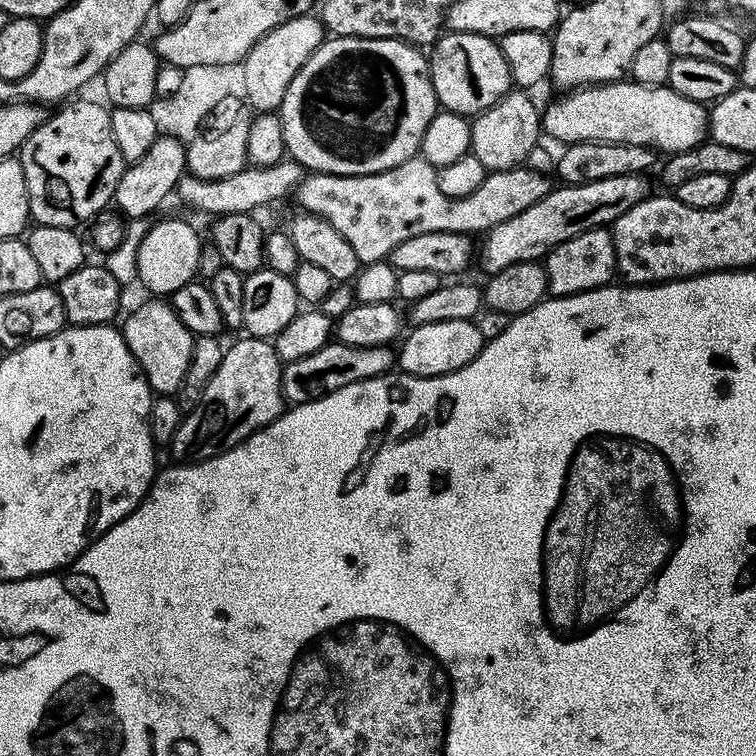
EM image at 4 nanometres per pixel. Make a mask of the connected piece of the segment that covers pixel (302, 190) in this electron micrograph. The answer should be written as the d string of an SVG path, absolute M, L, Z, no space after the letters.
M417 154L411 160L402 162L398 166L394 166L385 172L375 172L369 176L332 176L328 172L312 172L305 175L305 178L294 191L294 199L301 204L303 211L310 216L321 216L326 222L330 222L330 226L334 226L334 230L338 230L338 234L342 234L342 238L346 238L346 242L350 242L350 246L354 249L354 254L358 254L361 265L373 264L379 260L391 257L394 246L398 246L398 242L406 242L406 238L415 238L417 234L438 234L439 232L453 232L454 234L462 234L463 236L472 236L486 234L494 226L498 226L502 222L506 222L510 218L514 218L514 214L522 214L522 210L526 210L526 206L534 206L534 202L541 200L545 194L552 191L553 181L548 181L549 177L542 172L535 172L526 166L519 168L511 168L510 170L498 170L497 172L489 172L488 177L482 182L482 186L478 186L478 190L474 190L474 194L466 194L466 198L449 198L447 194L442 194L442 189L438 187L438 178L436 177L436 169L432 167L430 162L426 162L423 156Z

